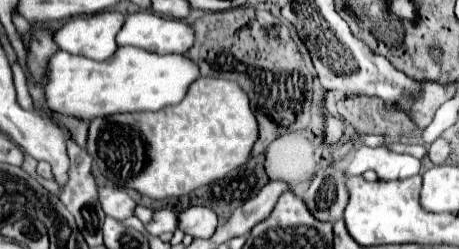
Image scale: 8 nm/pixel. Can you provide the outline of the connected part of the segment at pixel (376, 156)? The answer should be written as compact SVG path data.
M362 145L350 159L350 163L344 167L344 175L362 175L364 171L376 171L378 179L382 181L396 181L396 179L408 179L412 175L419 174L420 159L412 155L392 153L384 147L372 149Z

